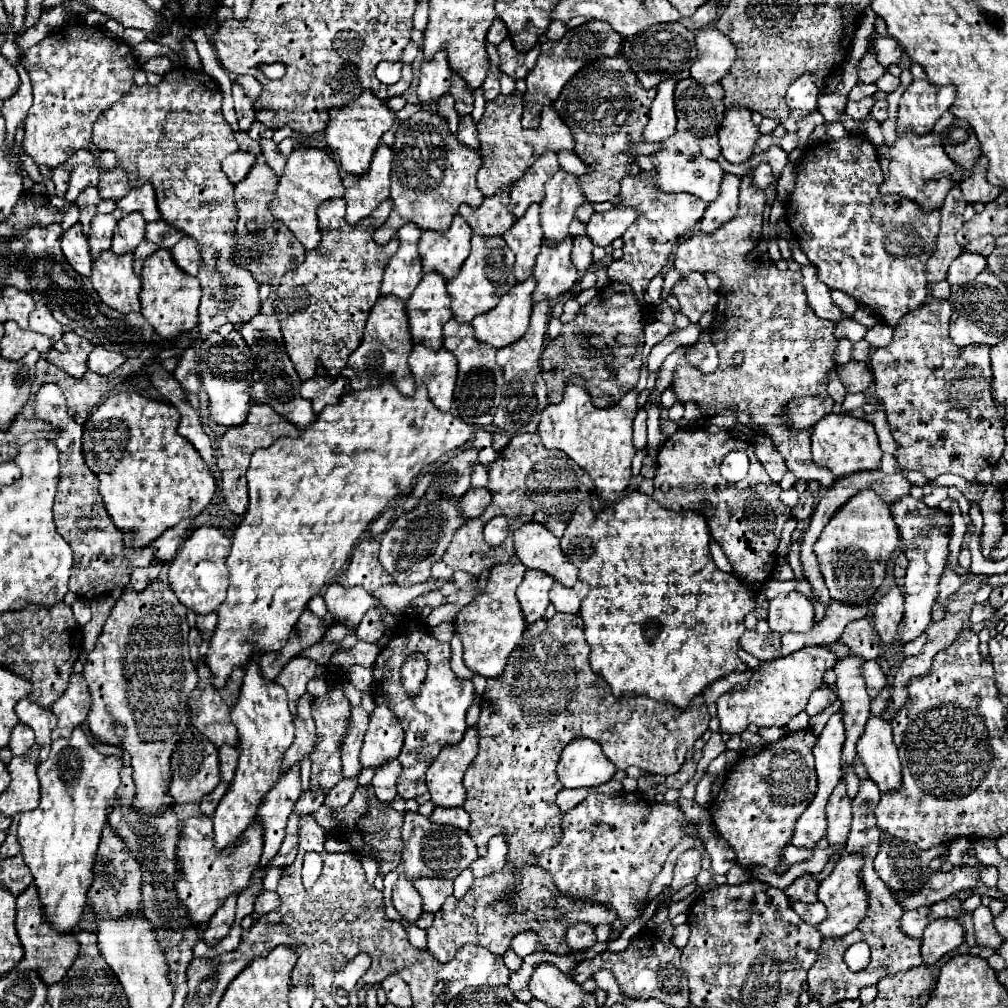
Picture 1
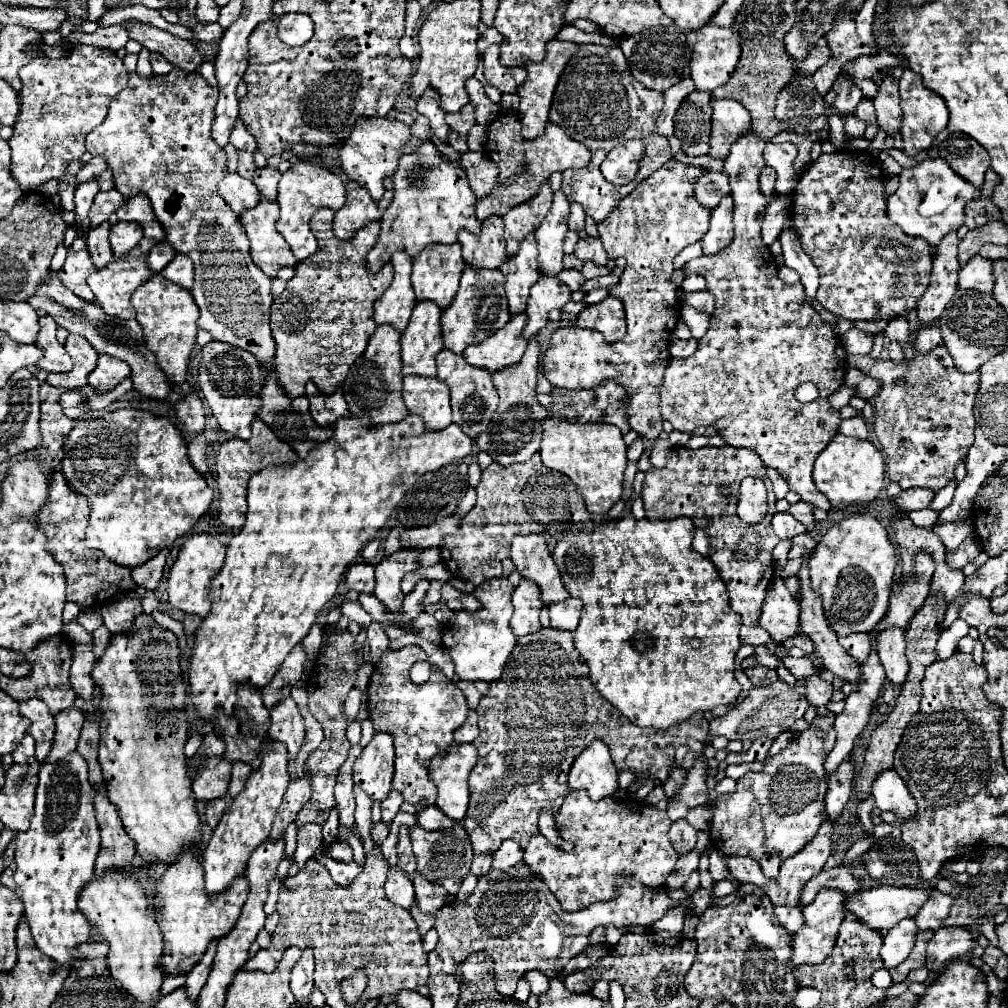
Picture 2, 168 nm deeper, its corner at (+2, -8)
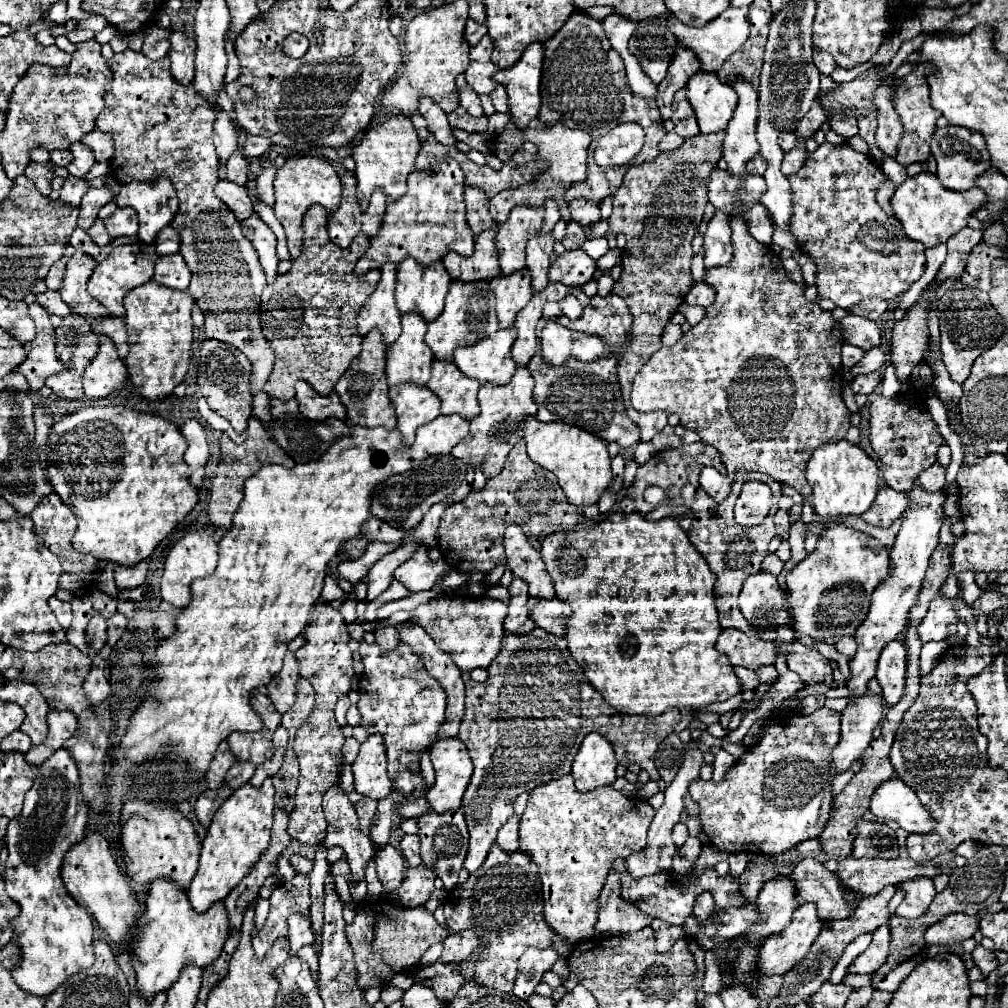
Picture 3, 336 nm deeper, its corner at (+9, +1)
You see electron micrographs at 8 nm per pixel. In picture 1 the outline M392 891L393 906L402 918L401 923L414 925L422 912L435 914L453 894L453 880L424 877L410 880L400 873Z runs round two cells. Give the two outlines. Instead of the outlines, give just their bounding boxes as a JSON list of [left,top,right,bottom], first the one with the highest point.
[[392,873,423,925],[413,877,453,914]]

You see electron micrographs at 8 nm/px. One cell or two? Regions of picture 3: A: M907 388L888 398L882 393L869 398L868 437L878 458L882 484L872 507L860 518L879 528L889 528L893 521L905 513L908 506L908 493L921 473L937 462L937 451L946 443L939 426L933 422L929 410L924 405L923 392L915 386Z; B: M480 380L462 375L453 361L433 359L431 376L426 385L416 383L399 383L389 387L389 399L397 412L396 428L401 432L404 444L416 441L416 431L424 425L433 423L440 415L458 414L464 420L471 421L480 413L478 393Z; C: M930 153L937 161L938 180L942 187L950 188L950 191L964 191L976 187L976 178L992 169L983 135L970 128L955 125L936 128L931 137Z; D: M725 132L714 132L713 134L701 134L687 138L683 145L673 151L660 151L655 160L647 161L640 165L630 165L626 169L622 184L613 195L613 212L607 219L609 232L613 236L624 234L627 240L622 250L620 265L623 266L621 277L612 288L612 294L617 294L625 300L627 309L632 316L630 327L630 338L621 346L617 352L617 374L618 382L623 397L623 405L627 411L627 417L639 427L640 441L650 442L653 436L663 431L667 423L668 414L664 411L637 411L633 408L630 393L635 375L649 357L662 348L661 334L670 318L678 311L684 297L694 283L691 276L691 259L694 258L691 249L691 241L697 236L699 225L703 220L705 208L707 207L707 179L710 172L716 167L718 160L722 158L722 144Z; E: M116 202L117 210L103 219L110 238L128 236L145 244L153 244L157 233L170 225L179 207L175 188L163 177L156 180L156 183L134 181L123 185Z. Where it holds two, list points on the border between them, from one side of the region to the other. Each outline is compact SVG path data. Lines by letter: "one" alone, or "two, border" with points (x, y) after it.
A: two, border (883, 485), (885, 484), (907, 493)
B: two, border (427, 385), (440, 403), (441, 414)
C: one
D: one
E: two, border (118, 207), (128, 205), (136, 214), (136, 237)

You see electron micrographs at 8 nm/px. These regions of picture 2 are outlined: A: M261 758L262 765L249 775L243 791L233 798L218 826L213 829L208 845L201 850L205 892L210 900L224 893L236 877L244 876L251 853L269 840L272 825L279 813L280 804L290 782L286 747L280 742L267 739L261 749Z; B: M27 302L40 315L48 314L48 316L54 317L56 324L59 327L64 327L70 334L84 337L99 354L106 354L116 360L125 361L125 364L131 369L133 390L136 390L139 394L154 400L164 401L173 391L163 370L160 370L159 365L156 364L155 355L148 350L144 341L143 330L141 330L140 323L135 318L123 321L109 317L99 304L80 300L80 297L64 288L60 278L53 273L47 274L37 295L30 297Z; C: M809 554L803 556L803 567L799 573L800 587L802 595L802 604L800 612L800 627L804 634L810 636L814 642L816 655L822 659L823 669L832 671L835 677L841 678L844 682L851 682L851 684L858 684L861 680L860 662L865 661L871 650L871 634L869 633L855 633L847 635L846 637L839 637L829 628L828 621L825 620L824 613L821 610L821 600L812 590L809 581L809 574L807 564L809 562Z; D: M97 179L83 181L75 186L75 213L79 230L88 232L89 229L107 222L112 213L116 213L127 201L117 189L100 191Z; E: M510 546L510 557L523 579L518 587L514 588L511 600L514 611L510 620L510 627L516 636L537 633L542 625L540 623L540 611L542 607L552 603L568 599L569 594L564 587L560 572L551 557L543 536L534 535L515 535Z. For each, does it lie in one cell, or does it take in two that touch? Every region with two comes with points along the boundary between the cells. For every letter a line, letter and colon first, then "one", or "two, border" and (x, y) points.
A: one
B: one
C: two, border (838, 638), (837, 641), (844, 650), (859, 663)
D: two, border (100, 191), (95, 195), (87, 213), (89, 228)
E: two, border (523, 578), (531, 580), (537, 586), (539, 598), (544, 605)

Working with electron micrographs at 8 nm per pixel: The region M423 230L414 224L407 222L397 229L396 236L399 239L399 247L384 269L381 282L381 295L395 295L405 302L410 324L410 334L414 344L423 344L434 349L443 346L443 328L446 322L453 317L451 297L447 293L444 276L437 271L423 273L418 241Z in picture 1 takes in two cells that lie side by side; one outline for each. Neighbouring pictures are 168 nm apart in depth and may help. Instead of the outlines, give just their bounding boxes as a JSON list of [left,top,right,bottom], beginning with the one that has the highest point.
[[381,222,424,302],[405,272,453,350]]

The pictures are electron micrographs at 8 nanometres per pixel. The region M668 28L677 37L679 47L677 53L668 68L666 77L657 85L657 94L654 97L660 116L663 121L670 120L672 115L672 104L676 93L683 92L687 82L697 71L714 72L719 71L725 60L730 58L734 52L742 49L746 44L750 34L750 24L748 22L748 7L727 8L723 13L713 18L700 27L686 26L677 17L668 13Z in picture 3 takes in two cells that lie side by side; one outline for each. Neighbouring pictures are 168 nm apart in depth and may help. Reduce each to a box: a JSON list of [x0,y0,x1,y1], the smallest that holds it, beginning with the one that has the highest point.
[[668,7,750,72],[654,46,700,121]]

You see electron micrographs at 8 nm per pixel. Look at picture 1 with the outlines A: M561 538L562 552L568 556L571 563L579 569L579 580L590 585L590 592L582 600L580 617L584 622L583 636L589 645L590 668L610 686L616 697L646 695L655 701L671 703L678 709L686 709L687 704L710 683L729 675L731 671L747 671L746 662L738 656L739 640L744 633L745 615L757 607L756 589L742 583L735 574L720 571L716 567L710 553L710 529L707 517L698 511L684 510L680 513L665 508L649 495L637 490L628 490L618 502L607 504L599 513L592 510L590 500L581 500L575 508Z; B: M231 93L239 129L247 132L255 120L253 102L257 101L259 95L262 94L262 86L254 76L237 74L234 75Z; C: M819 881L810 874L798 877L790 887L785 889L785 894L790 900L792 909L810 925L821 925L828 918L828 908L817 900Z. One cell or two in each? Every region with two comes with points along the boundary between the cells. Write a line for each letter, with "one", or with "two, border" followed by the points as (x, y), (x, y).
A: one
B: two, border (235, 79), (243, 89), (244, 94), (252, 102)
C: two, border (816, 899), (814, 902), (809, 903), (802, 900), (790, 900)

